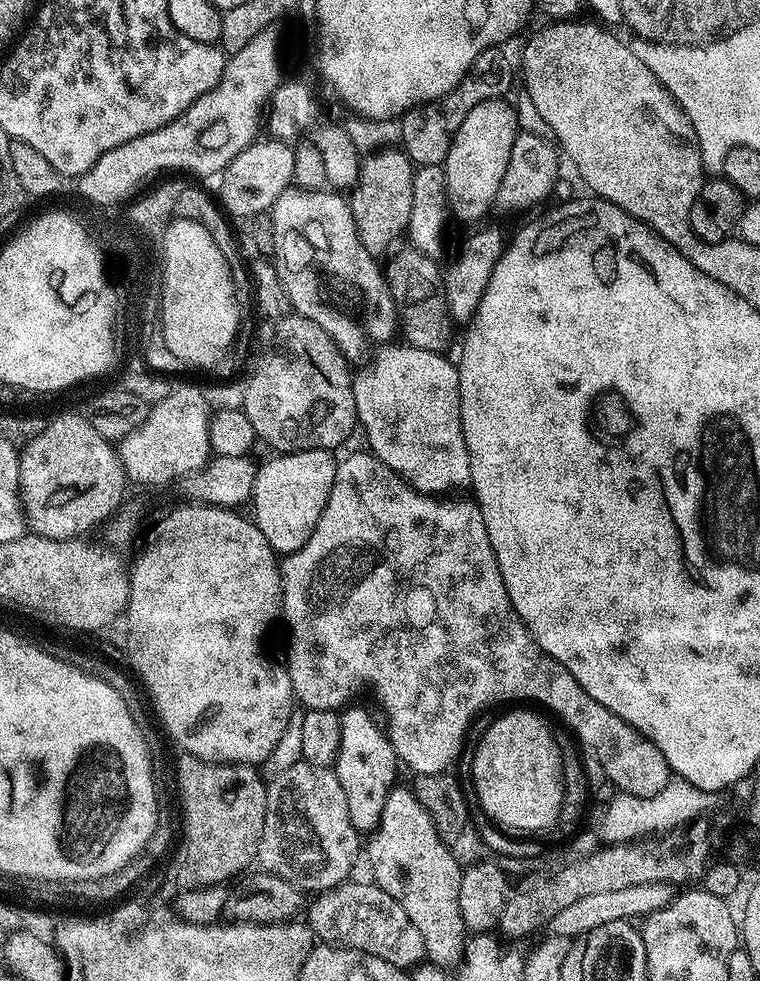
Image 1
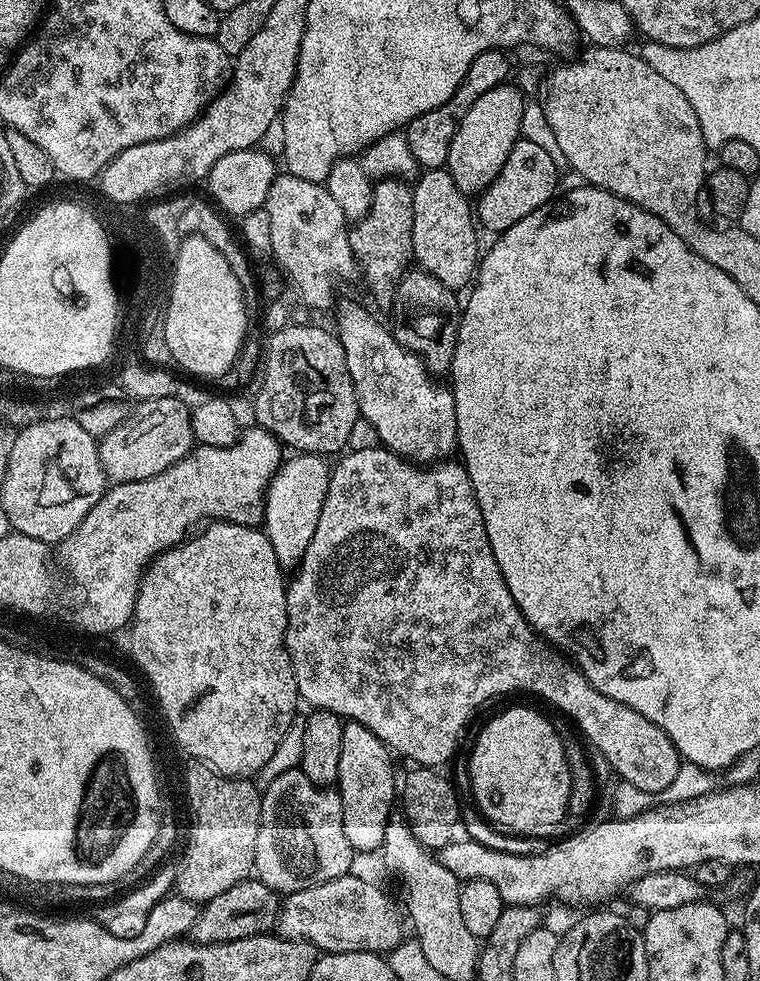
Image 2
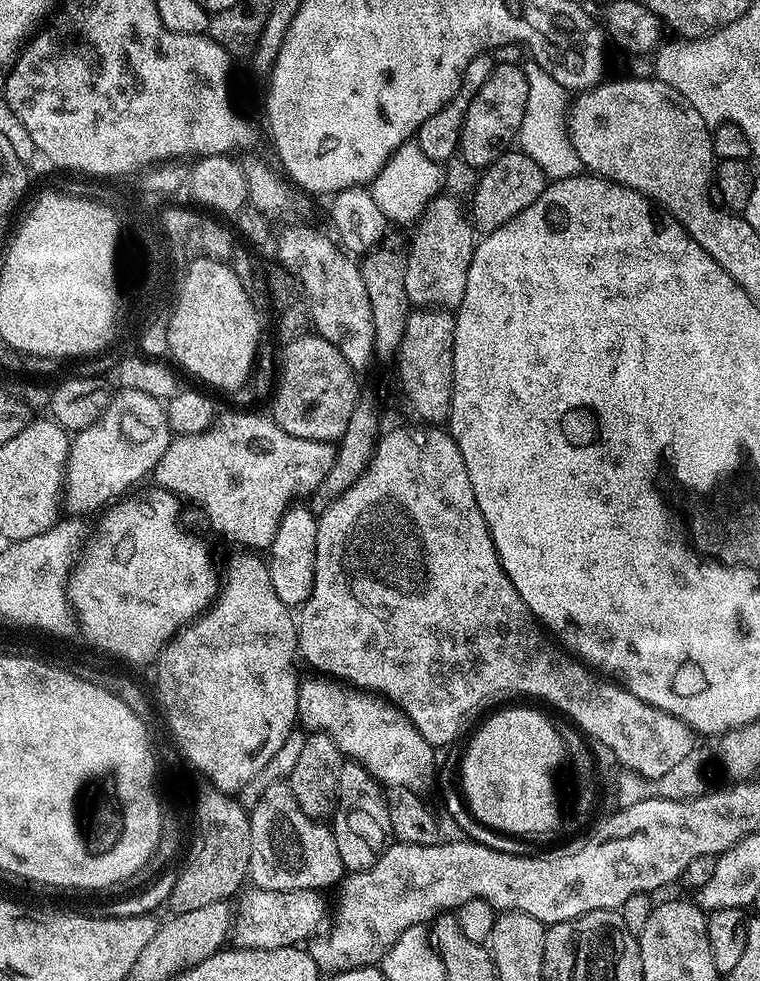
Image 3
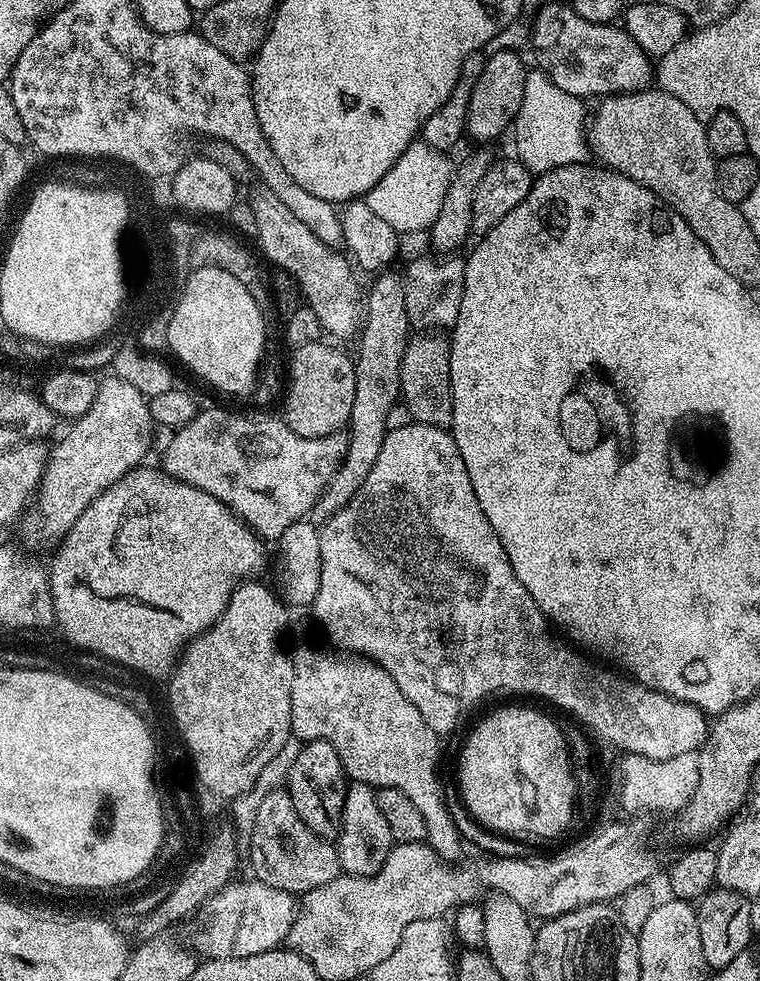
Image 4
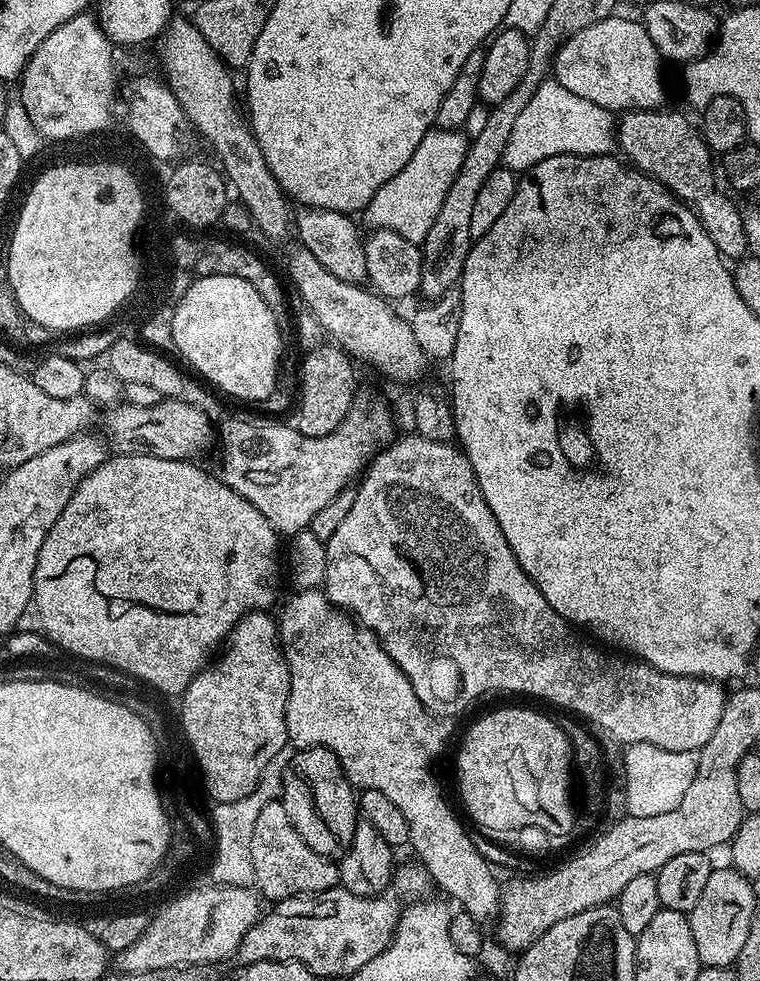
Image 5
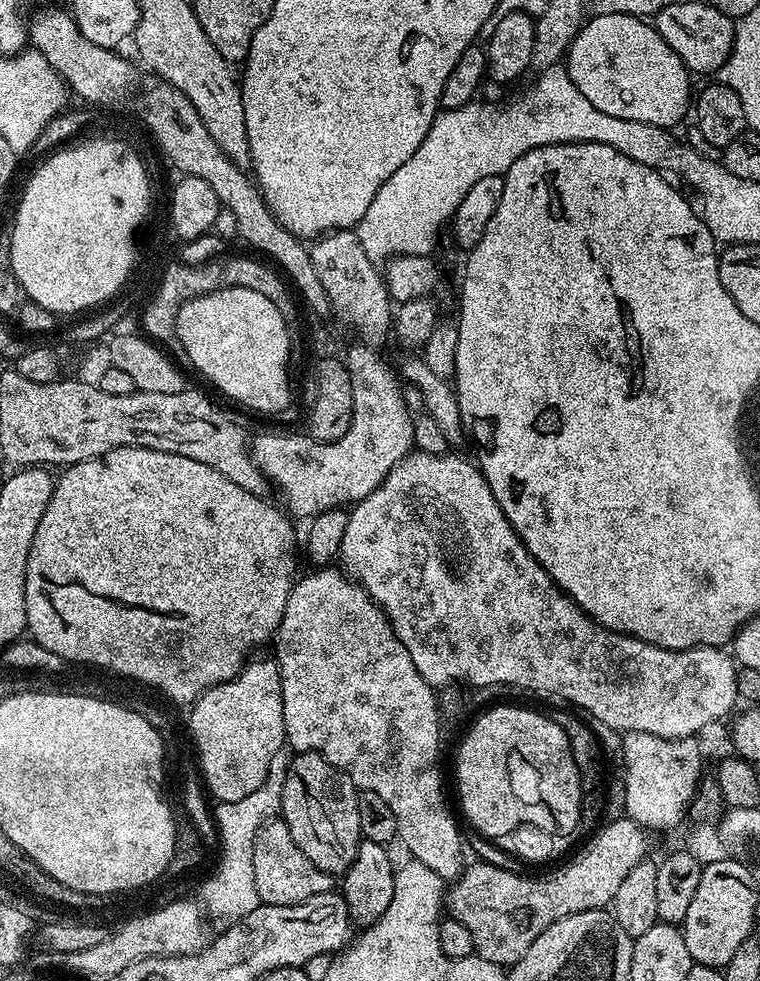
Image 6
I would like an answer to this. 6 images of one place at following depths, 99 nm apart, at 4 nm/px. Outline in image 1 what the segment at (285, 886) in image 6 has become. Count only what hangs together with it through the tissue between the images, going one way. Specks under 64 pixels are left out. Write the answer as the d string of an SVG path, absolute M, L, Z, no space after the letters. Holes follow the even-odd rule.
M300 760L290 770L271 777L267 781L266 818L262 826L262 838L258 842L256 860L263 871L278 874L305 894L321 894L331 891L345 883L353 874L356 855L362 852L362 836L352 825L350 806L346 804L346 794L342 782L338 782L332 768L314 766Z

